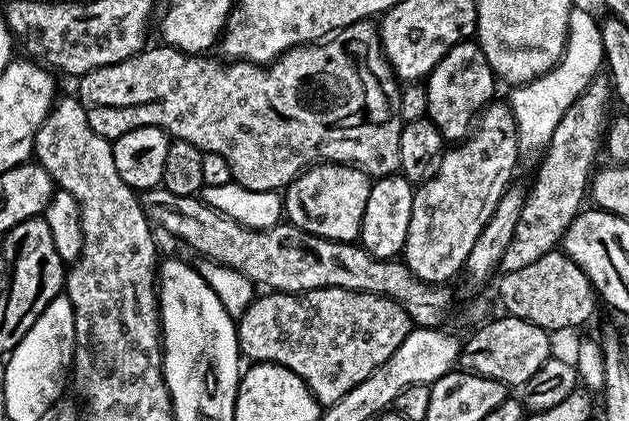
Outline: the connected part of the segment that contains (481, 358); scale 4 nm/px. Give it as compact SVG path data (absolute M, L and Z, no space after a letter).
M509 316L501 317L491 317L481 323L475 329L478 331L467 342L461 343L461 369L468 370L471 374L488 376L492 380L500 380L510 388L514 388L514 386L525 387L530 378L536 376L536 372L540 372L542 365L552 357L551 335L544 328L540 328L528 320Z

